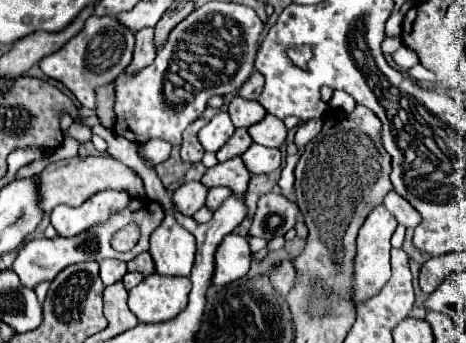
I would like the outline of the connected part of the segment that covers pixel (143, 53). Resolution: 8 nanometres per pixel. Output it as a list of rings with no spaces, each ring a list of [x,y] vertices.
[[[144,29],[136,33],[136,49],[134,49],[134,59],[130,63],[130,67],[126,67],[124,73],[132,75],[142,71],[142,67],[148,67],[154,61],[156,55],[156,47],[154,47],[154,35],[152,29]]]

